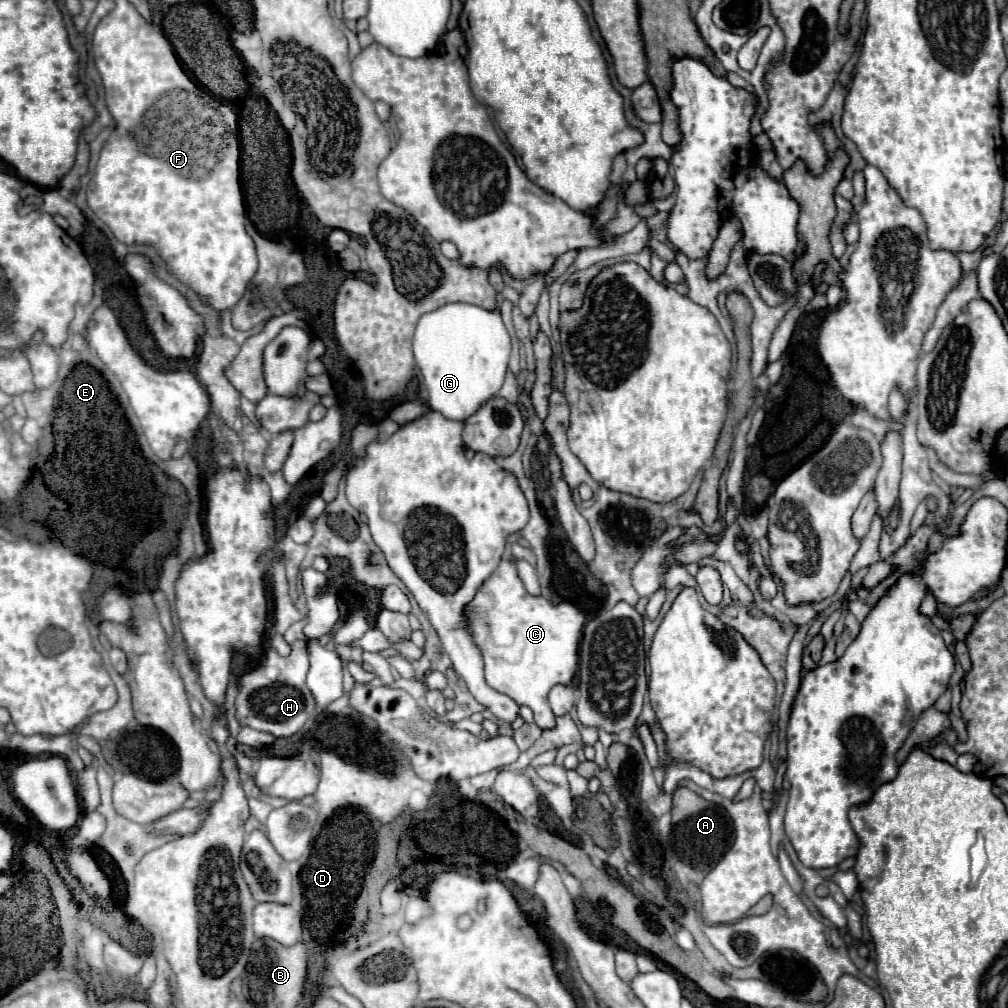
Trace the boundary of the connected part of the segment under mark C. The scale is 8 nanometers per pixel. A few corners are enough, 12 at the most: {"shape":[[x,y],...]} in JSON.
{"shape":[[503,559],[467,605],[485,679],[555,727],[585,615]]}

